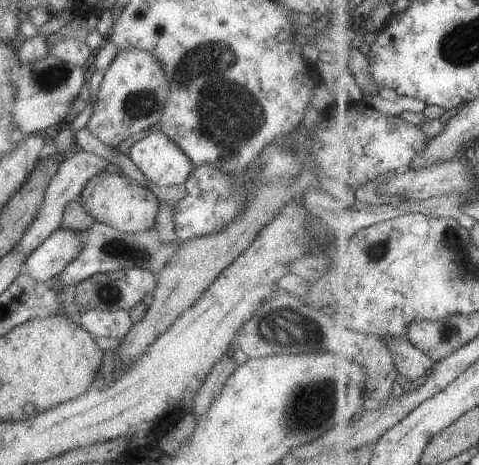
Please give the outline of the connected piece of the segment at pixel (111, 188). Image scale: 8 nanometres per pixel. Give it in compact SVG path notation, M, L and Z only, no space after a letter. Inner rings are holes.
M102 171L86 181L82 188L81 200L84 211L96 222L104 223L124 233L138 233L152 229L155 225L158 200L146 187L129 179L122 173Z

